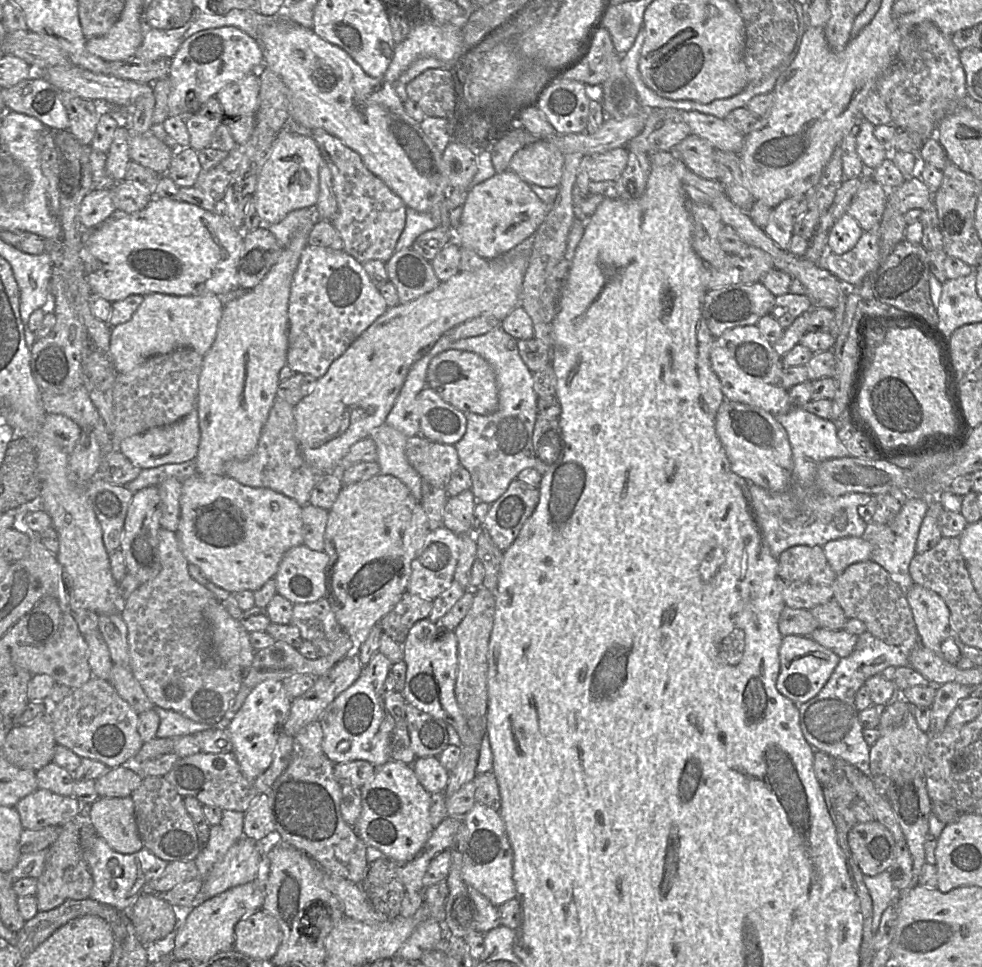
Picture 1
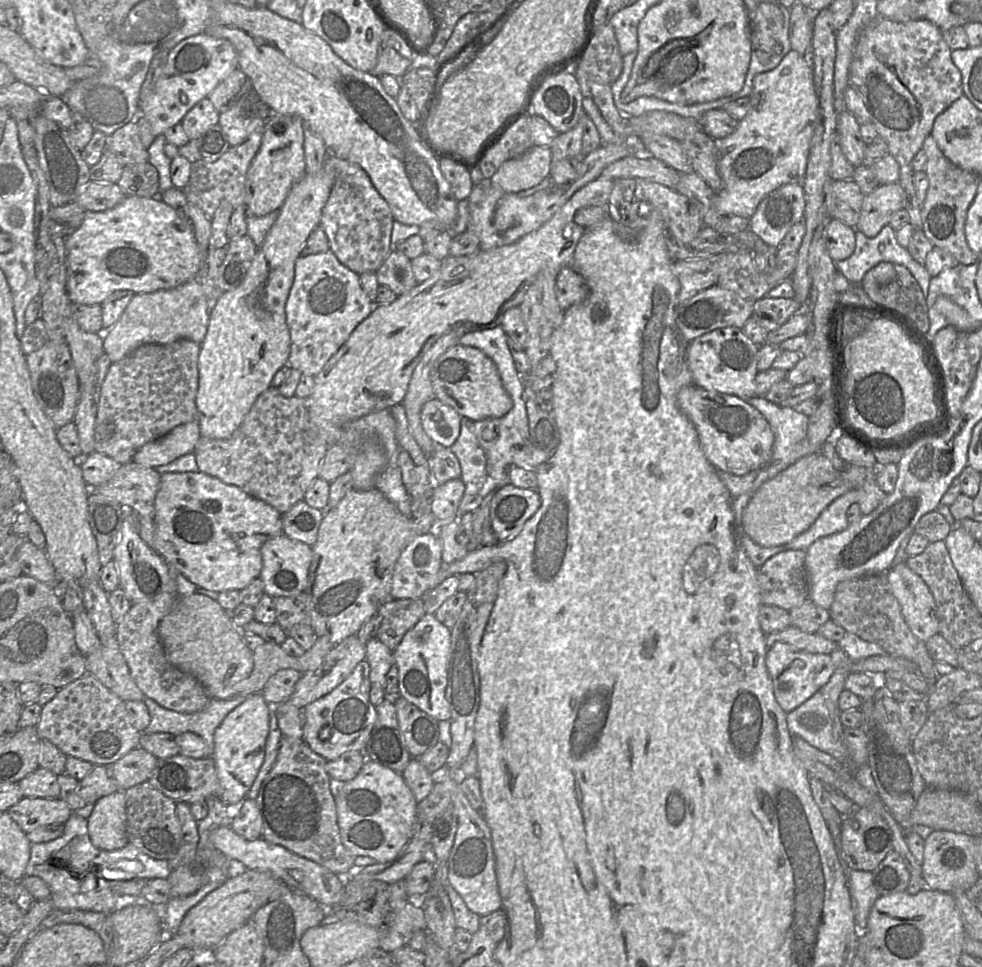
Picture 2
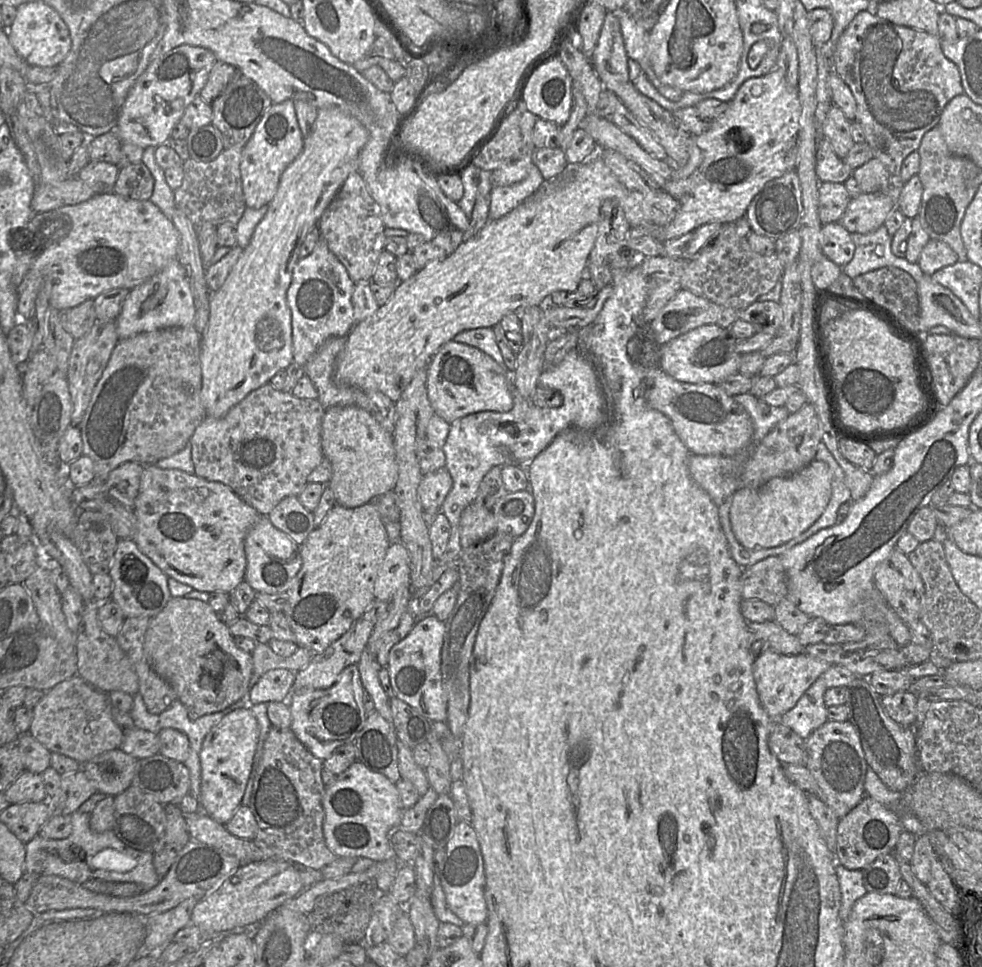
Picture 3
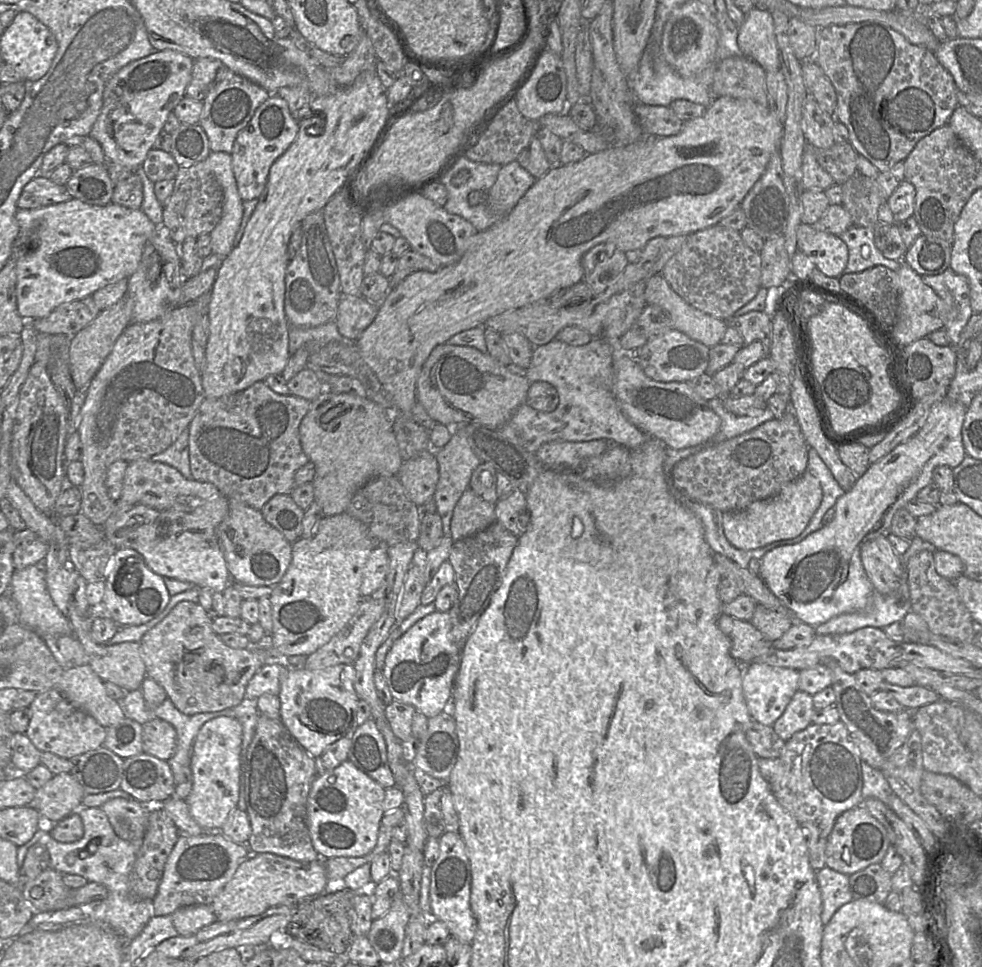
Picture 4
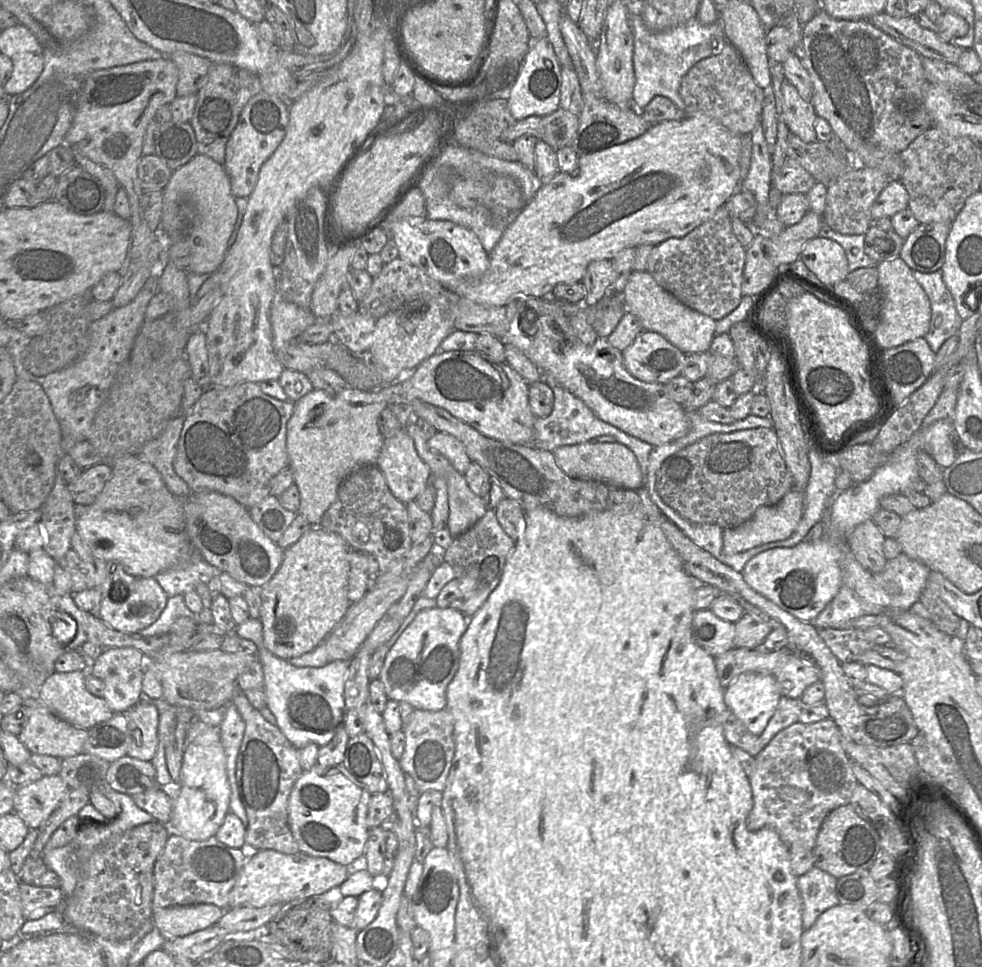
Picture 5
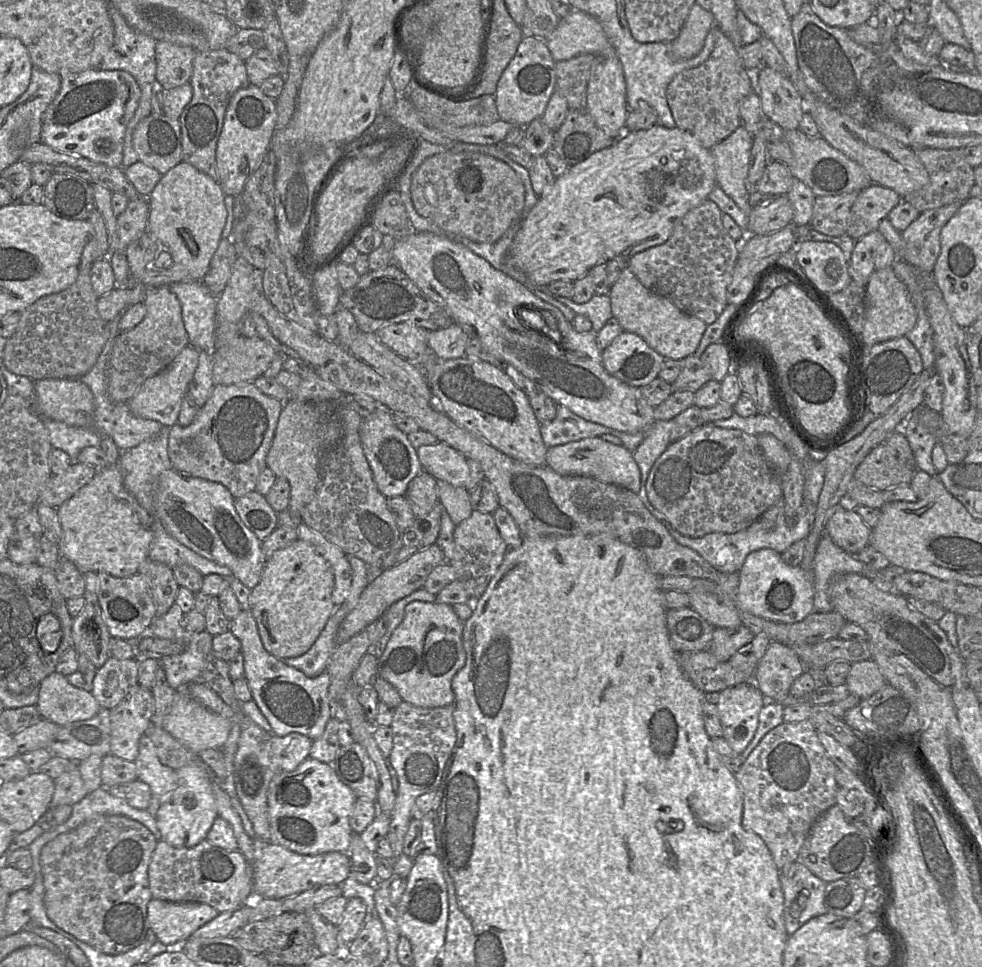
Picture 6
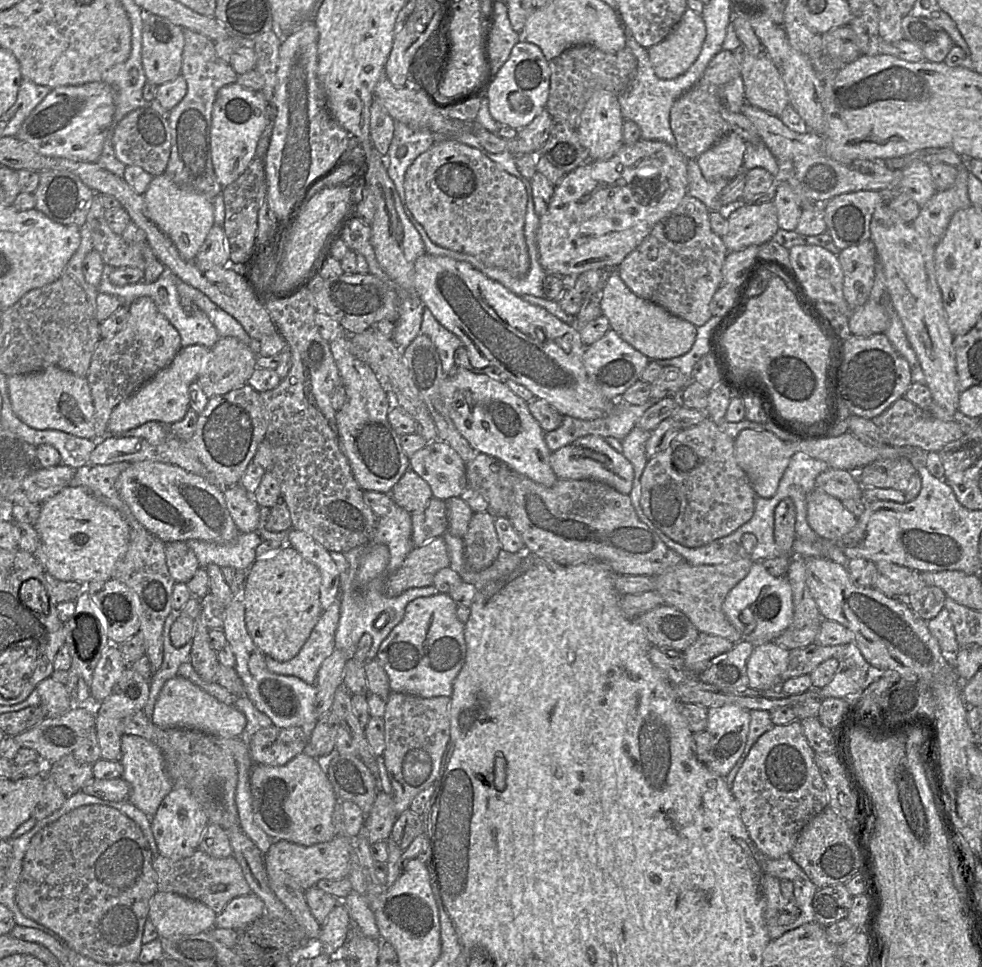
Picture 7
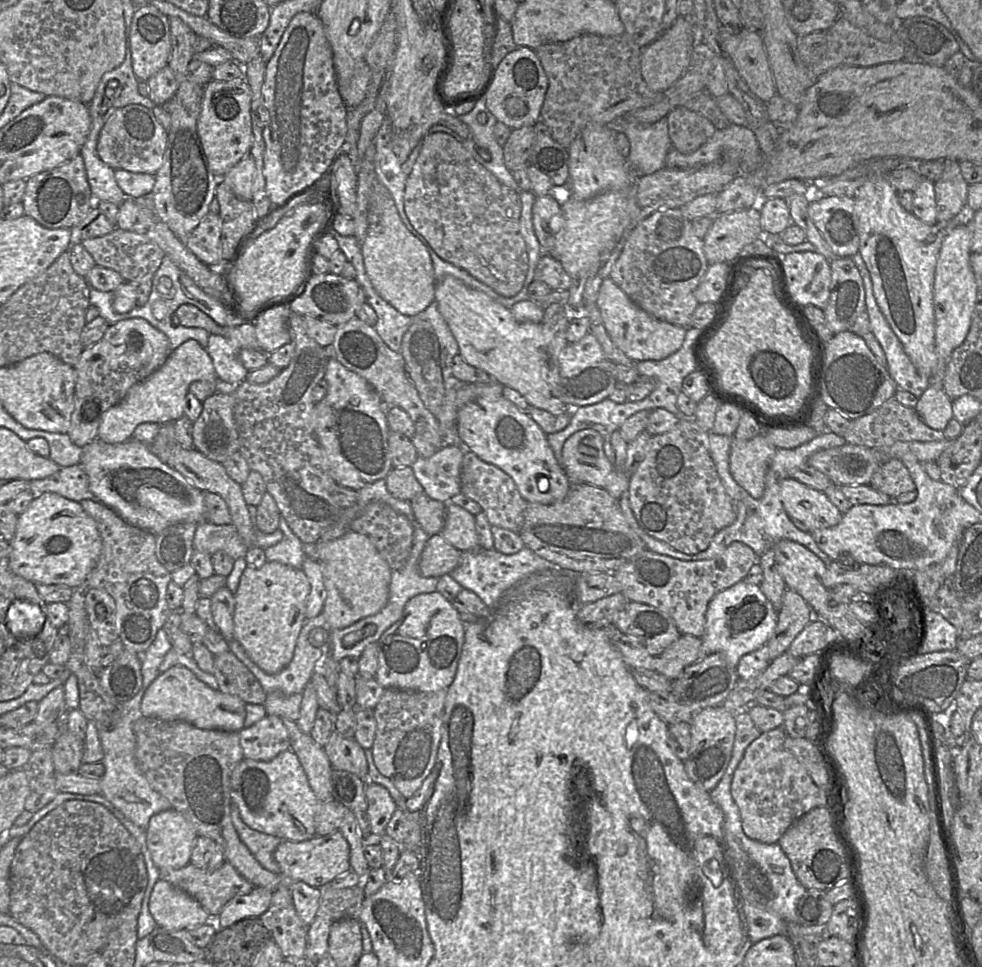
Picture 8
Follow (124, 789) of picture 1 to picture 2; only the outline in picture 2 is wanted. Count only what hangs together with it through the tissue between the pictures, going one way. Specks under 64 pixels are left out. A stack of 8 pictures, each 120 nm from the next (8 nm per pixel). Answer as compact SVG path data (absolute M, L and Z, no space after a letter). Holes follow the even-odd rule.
M97 765L81 780L78 781L77 795L86 804L95 803L103 796L119 790L109 772L108 766Z

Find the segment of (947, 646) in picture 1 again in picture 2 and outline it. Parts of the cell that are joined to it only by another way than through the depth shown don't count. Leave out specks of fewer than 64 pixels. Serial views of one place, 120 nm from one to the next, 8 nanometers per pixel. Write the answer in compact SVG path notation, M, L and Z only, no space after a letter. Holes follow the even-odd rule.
M906 561L894 565L885 572L893 595L900 606L901 614L911 632L923 642L938 634L938 619L933 595L923 579L912 571Z

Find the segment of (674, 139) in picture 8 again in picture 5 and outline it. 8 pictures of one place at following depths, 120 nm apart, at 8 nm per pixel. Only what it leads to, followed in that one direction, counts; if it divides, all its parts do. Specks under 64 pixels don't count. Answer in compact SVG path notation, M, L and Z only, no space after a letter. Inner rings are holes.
M729 41L721 53L693 65L681 80L680 96L687 115L706 115L737 135L750 135L761 122L766 90L754 81L739 51Z

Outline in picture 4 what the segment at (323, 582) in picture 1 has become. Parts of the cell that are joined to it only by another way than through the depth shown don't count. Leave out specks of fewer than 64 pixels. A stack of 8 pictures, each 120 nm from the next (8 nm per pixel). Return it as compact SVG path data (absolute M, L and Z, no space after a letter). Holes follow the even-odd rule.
M228 499L228 514L218 526L218 539L233 582L248 586L274 587L287 571L292 558L292 543L272 527L260 510Z

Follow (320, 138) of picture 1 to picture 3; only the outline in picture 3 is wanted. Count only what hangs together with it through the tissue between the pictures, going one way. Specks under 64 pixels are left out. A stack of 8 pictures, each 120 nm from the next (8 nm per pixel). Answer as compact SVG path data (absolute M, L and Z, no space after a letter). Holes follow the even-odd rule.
M353 171L344 181L335 197L322 214L318 227L321 237L331 252L346 268L352 281L372 281L380 254L385 250L385 225L365 180L359 171Z

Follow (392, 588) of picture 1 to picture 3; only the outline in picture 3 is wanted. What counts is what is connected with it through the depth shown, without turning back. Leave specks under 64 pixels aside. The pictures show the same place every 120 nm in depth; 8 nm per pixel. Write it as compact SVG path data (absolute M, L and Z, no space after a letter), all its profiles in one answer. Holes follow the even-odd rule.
M373 502L355 508L334 505L322 524L299 545L302 566L286 592L288 602L283 614L295 635L298 647L319 654L363 616L375 600L374 584L390 545L385 526Z

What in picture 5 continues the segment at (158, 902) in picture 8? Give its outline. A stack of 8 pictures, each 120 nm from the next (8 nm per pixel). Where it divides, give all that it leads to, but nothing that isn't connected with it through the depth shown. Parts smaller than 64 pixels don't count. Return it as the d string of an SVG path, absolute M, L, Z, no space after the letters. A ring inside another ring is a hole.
M193 904L153 909L152 920L168 941L217 924L225 910L214 904Z

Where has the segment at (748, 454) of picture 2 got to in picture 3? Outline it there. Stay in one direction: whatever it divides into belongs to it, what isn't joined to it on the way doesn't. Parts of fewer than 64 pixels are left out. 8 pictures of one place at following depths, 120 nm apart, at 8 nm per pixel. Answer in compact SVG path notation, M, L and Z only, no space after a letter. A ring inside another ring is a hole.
M656 369L651 373L653 384L648 389L647 401L649 405L667 416L674 431L686 446L690 453L697 455L734 456L738 450L748 450L752 445L753 424L745 409L735 402L733 396L729 396L717 384L712 383L685 383L680 382L662 369Z

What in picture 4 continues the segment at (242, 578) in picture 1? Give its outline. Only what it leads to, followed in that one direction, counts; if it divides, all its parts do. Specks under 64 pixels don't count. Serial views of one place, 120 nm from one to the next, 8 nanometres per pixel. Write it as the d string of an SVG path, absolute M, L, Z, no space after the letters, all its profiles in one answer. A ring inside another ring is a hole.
M139 459L128 463L121 497L115 501L114 511L102 526L102 530L117 549L133 549L141 554L154 573L222 594L232 583L218 539L218 526L227 516L228 509L228 498L213 484L186 479L167 464Z

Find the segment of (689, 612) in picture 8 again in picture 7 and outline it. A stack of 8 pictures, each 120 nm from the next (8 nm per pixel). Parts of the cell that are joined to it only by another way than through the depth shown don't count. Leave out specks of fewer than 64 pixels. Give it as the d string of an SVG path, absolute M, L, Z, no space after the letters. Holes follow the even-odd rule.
M748 558L718 565L691 565L684 561L656 576L655 591L662 596L665 605L682 611L700 633L720 636L737 643L740 634L726 618L722 605L731 589L749 573L753 563Z

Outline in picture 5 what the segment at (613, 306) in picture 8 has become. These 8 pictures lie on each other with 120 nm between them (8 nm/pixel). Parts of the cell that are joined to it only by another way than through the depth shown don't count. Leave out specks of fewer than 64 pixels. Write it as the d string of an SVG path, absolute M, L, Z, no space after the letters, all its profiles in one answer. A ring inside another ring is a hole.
M633 271L624 288L626 312L634 314L645 331L661 334L685 354L709 350L714 338L716 320L683 304L662 288L647 271Z

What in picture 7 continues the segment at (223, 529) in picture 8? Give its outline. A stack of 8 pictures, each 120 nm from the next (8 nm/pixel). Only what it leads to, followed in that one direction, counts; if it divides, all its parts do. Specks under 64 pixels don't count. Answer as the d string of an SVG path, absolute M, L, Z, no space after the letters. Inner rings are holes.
M251 532L240 533L234 542L228 544L189 540L187 545L195 553L200 568L215 564L220 568L248 570L256 561L255 551L261 542L262 538L256 532Z

